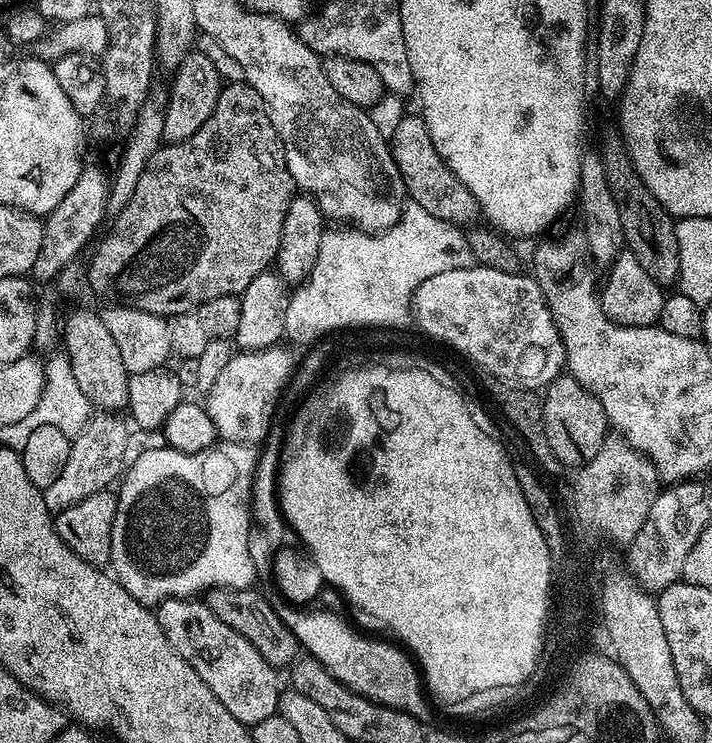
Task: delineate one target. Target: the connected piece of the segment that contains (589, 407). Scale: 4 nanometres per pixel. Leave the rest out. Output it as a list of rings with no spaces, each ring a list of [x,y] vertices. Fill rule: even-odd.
[[[561,374],[543,389],[544,425],[550,450],[565,468],[579,470],[590,463],[594,454],[602,450],[610,432],[608,420],[604,417],[602,402],[590,394],[571,374]]]

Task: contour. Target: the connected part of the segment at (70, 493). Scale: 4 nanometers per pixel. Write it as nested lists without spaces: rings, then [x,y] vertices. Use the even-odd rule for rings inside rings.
[[[116,414],[93,415],[87,426],[74,437],[72,449],[66,458],[66,466],[62,466],[58,478],[54,478],[54,482],[50,482],[50,486],[43,489],[44,501],[49,512],[55,514],[66,510],[90,498],[90,494],[103,492],[117,483],[118,477],[125,471],[124,455],[128,452],[129,425],[124,425],[120,419]]]

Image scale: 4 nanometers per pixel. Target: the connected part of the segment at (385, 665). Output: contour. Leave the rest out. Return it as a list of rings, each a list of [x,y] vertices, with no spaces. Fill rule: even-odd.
[[[280,592],[267,593],[267,599],[274,613],[294,634],[301,649],[311,659],[317,660],[335,680],[376,704],[385,704],[410,714],[416,720],[427,721],[428,704],[424,701],[422,676],[413,657],[403,647],[395,643],[383,644],[380,640],[371,640],[370,637],[355,632],[343,620],[344,616],[335,612],[308,612],[312,610],[291,604]]]

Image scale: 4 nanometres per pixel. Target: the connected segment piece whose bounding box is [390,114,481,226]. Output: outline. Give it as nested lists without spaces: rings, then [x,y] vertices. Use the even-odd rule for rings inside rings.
[[[405,114],[402,122],[398,122],[398,130],[390,138],[392,157],[402,174],[402,182],[407,199],[411,203],[422,206],[426,214],[439,220],[447,220],[449,224],[468,226],[475,216],[481,215],[480,207],[476,205],[474,194],[462,186],[462,182],[442,162],[438,150],[434,150],[434,142],[430,142],[430,130],[426,130],[423,115]]]

